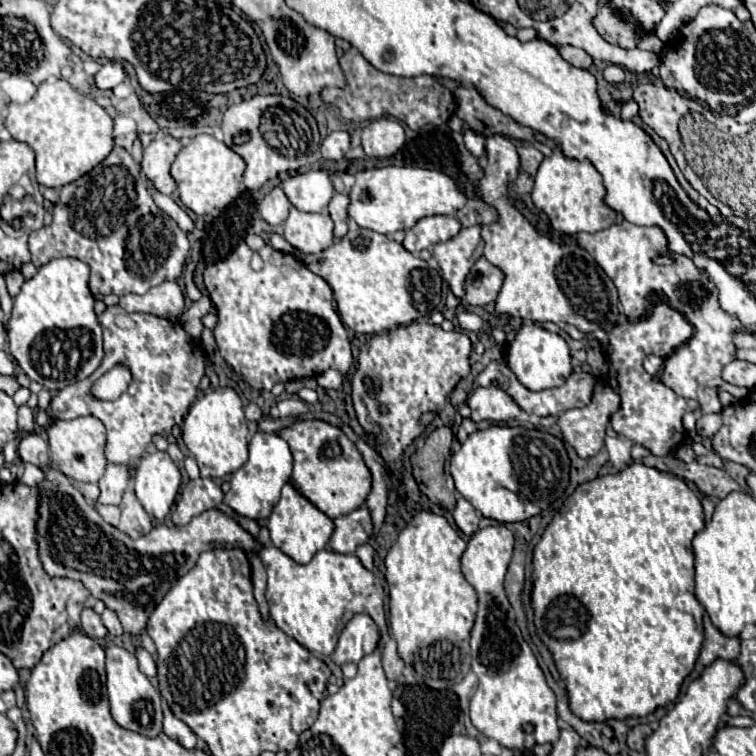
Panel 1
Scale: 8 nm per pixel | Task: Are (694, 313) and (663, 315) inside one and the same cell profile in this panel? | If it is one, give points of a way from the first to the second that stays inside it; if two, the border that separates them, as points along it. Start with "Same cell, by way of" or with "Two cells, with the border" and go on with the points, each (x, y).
Two cells, with the border (637, 321), (650, 313), (654, 297), (661, 297), (673, 310), (680, 312), (685, 317), (685, 320), (693, 326), (694, 334), (688, 341)

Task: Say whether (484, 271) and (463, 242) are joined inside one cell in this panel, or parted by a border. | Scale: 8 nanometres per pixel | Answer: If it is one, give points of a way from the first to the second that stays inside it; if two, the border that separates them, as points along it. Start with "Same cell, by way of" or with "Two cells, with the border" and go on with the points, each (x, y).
Two cells, with the border (464, 299), (466, 294), (464, 285), (467, 276), (469, 275), (471, 268), (475, 265), (475, 262), (477, 262), (479, 258), (484, 257)

